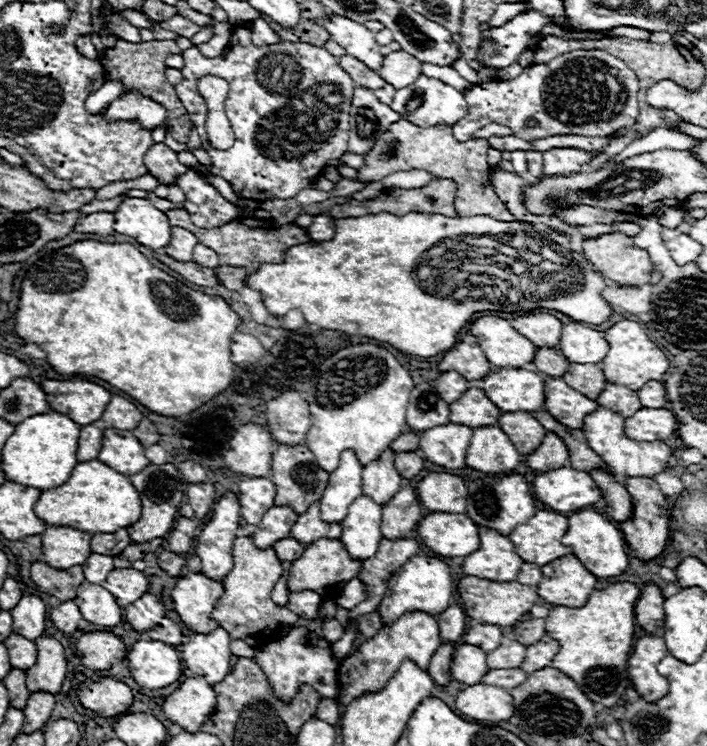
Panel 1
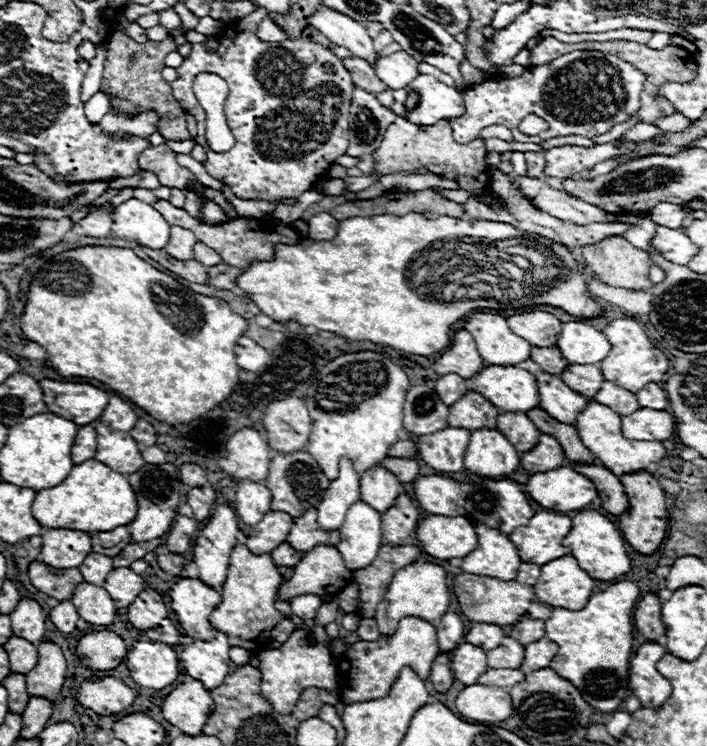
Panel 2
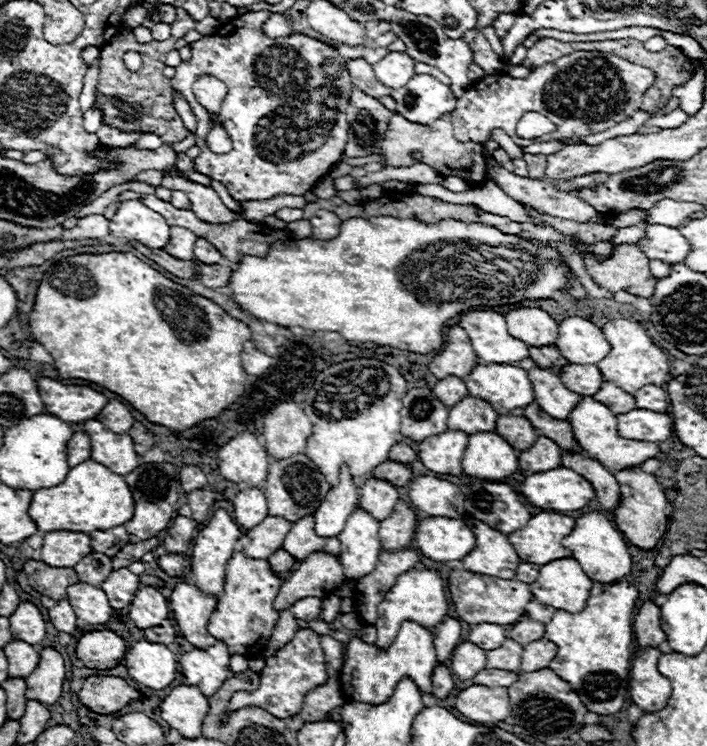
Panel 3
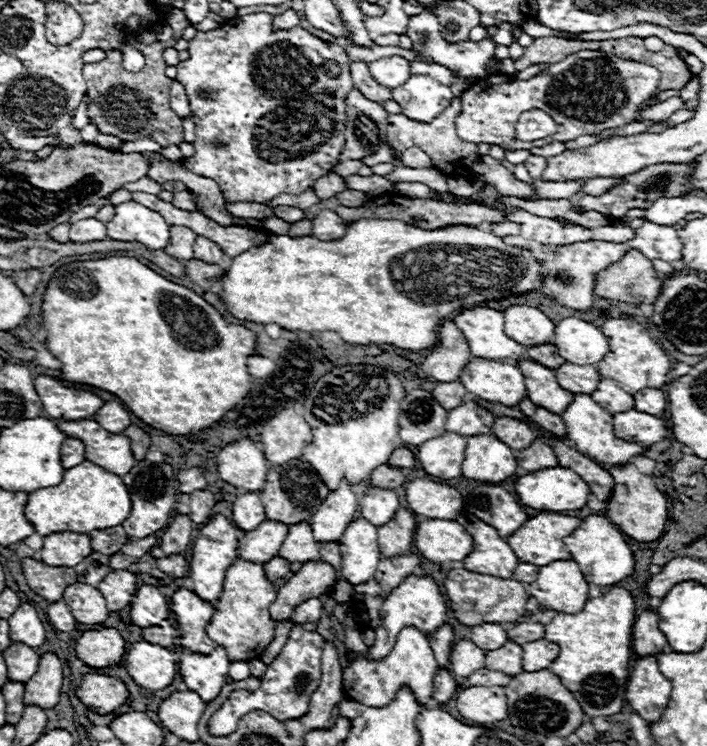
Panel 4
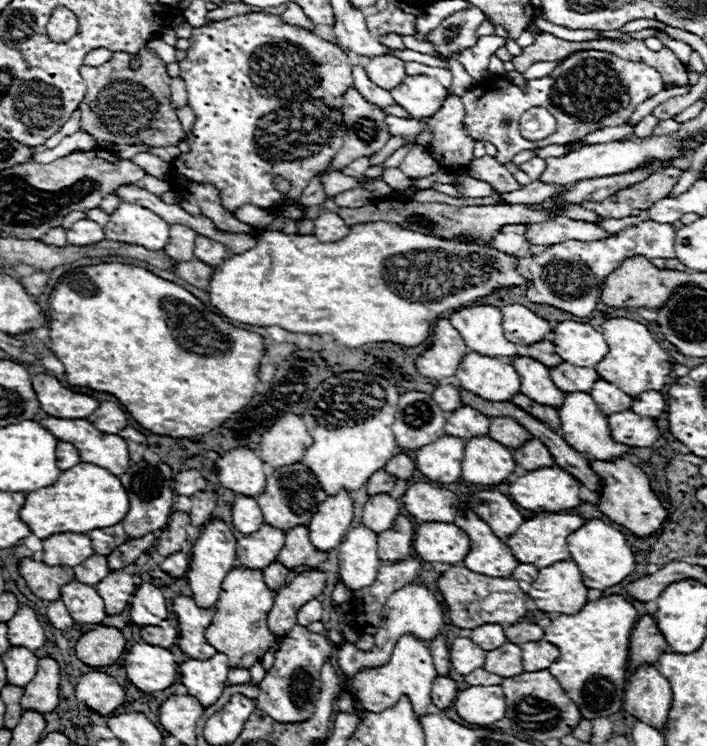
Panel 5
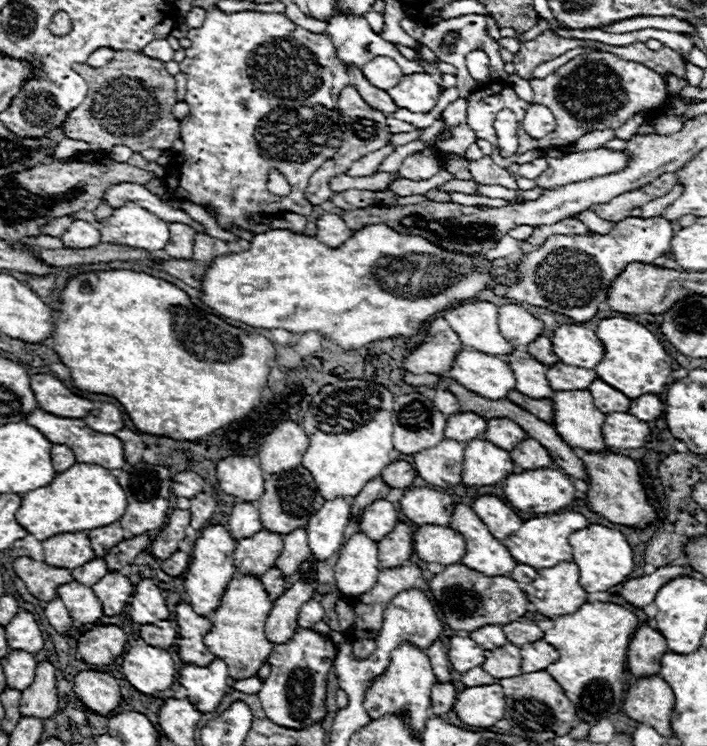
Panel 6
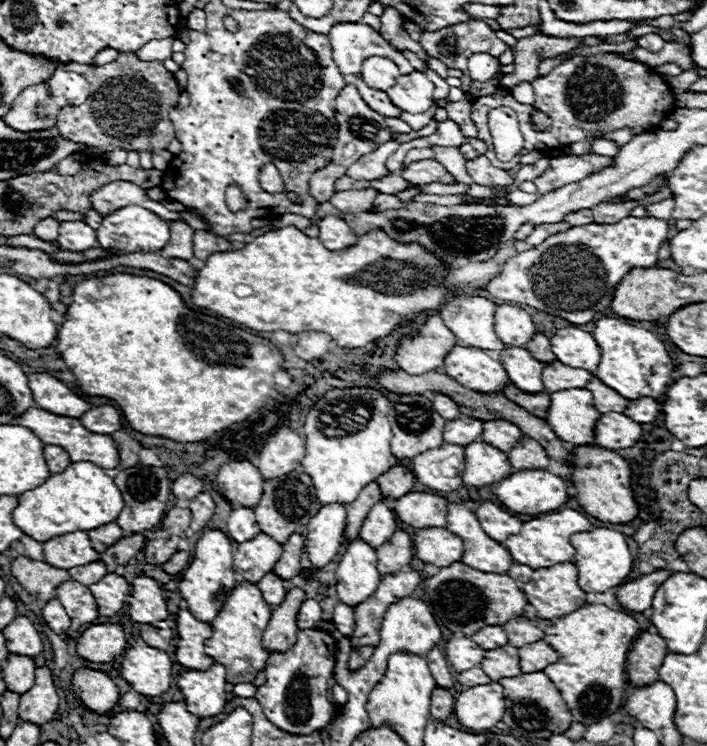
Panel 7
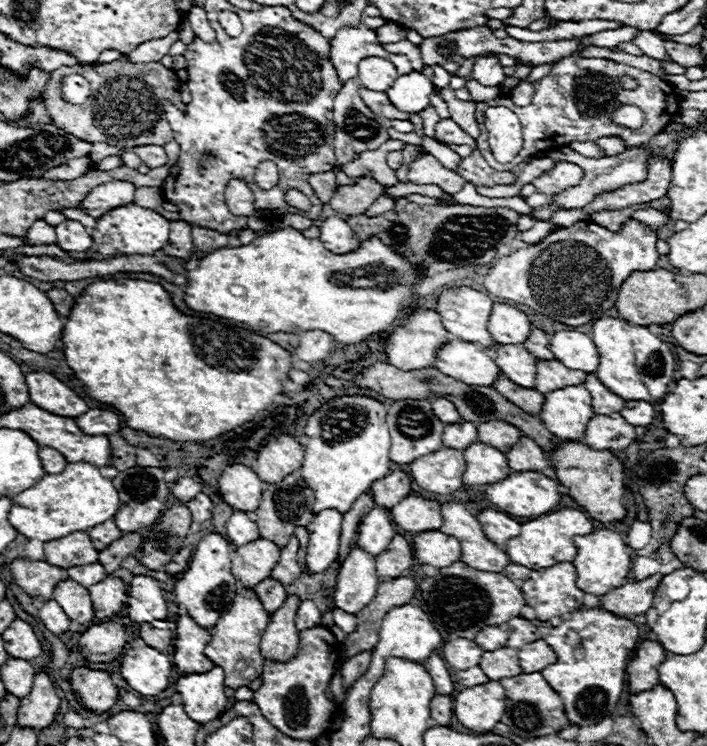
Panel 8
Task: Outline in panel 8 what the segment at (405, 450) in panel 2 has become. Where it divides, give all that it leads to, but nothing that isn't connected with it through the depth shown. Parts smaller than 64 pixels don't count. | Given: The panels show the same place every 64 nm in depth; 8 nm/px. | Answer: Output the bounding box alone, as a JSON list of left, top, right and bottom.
[372,470,412,508]

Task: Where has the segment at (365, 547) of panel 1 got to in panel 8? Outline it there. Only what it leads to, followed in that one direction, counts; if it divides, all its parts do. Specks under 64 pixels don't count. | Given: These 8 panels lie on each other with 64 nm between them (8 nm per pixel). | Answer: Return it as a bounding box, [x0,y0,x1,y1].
[334,546,378,614]

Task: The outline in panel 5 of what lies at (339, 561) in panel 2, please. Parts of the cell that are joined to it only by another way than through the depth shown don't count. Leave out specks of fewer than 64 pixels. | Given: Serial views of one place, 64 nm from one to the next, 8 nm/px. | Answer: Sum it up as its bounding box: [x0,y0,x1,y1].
[268,568,326,636]

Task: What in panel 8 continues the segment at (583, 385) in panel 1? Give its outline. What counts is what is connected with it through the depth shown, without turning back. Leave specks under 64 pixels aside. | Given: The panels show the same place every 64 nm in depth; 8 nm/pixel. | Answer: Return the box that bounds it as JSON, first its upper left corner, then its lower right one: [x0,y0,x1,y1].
[536,360,588,394]

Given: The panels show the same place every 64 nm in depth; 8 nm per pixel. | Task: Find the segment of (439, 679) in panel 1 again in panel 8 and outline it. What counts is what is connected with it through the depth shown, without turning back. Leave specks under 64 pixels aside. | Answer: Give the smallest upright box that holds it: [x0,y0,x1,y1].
[430,694,452,726]

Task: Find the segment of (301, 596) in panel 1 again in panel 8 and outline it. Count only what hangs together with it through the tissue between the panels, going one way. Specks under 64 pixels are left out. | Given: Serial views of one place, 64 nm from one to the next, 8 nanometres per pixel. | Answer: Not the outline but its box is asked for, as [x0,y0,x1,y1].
[296,600,322,630]

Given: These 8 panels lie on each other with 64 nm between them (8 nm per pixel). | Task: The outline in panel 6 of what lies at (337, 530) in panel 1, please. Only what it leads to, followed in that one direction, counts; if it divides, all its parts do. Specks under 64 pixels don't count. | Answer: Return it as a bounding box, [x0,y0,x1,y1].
[276,528,314,574]

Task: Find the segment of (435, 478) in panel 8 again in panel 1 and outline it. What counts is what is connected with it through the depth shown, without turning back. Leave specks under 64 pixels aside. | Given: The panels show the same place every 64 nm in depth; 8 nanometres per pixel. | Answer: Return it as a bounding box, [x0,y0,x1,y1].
[420,424,472,468]

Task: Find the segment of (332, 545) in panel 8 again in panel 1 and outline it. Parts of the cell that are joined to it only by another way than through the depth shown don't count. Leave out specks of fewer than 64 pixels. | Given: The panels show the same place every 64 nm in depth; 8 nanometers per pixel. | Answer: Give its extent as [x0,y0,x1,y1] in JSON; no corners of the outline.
[320,450,362,522]

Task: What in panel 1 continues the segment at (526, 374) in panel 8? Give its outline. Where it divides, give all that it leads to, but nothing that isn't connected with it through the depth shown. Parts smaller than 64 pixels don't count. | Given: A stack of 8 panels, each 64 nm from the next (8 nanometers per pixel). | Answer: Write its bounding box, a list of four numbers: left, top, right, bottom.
[544,376,598,430]

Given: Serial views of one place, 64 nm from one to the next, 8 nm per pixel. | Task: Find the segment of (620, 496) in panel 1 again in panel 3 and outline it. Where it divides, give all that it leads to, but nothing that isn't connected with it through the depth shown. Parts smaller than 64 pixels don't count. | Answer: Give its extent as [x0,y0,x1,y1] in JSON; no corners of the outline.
[562,452,620,510]

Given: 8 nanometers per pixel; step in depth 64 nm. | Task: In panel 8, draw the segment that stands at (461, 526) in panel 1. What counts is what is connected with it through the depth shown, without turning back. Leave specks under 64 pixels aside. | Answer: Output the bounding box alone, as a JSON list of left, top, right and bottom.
[412,530,460,568]

